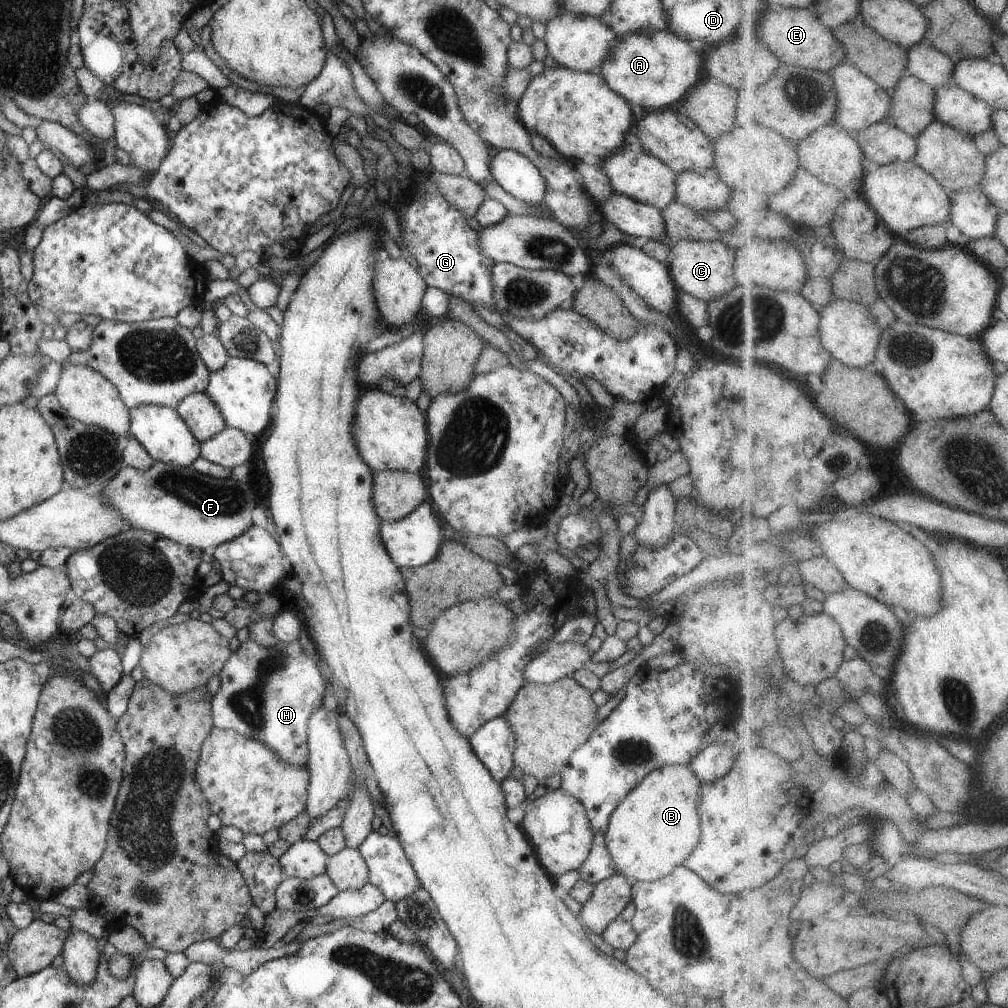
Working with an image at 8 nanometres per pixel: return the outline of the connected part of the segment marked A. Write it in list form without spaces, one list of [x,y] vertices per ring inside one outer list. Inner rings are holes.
[[[670,30],[652,34],[620,36],[598,70],[604,82],[616,94],[645,111],[673,108],[705,76],[703,55]]]

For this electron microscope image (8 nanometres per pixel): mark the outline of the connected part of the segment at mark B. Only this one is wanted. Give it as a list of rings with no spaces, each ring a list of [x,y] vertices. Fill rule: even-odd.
[[[664,765],[663,767],[653,770],[650,774],[647,774],[644,777],[644,780],[642,780],[636,788],[633,788],[632,792],[630,792],[630,794],[628,794],[628,796],[626,796],[626,798],[616,806],[616,810],[614,810],[614,812],[612,812],[612,816],[610,816],[608,828],[606,828],[605,843],[608,848],[608,852],[610,852],[610,856],[612,856],[612,862],[614,862],[617,872],[624,874],[624,876],[630,880],[630,883],[654,882],[654,880],[660,880],[660,877],[672,872],[672,870],[678,865],[682,865],[684,860],[692,854],[692,851],[700,842],[701,835],[701,818],[699,814],[700,785],[701,782],[696,778],[696,775],[692,772],[692,769],[689,766]]]

